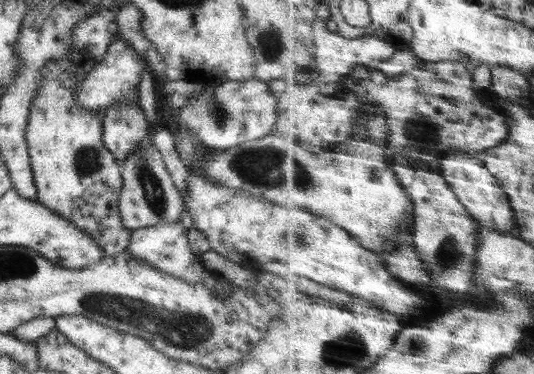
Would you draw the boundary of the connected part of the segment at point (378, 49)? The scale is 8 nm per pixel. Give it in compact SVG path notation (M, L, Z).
M317 18L315 21L315 36L318 46L316 63L319 66L319 82L332 83L345 80L345 76L353 73L359 65L373 64L390 60L397 53L395 45L377 35L363 35L355 40L347 39L341 33L333 33L327 28L325 19Z

